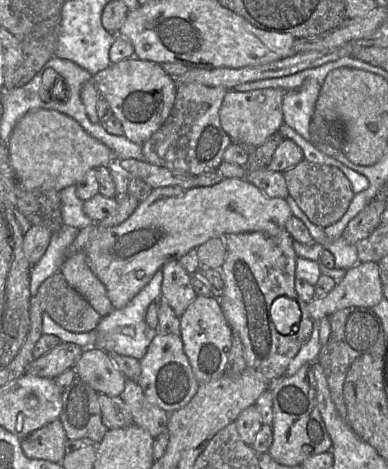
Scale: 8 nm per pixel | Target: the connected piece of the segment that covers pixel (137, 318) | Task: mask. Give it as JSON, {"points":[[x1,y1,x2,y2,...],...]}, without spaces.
{"points":[[158,270,149,283,143,287,125,307,120,309,113,308,108,315,101,317,94,331,84,333,70,332,59,326,45,311,43,311,42,332,46,335,58,337,61,342,76,344,83,350,98,348,105,352,115,352,140,360,145,356,151,341,157,334,156,328,153,329,149,327,145,320,145,316,148,306,161,298,162,280,162,271]]}

